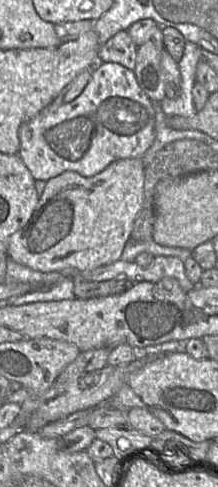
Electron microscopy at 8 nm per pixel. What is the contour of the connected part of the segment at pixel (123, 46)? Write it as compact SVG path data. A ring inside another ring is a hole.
M128 30L115 34L99 49L99 62L114 62L134 70L138 47L133 42Z

